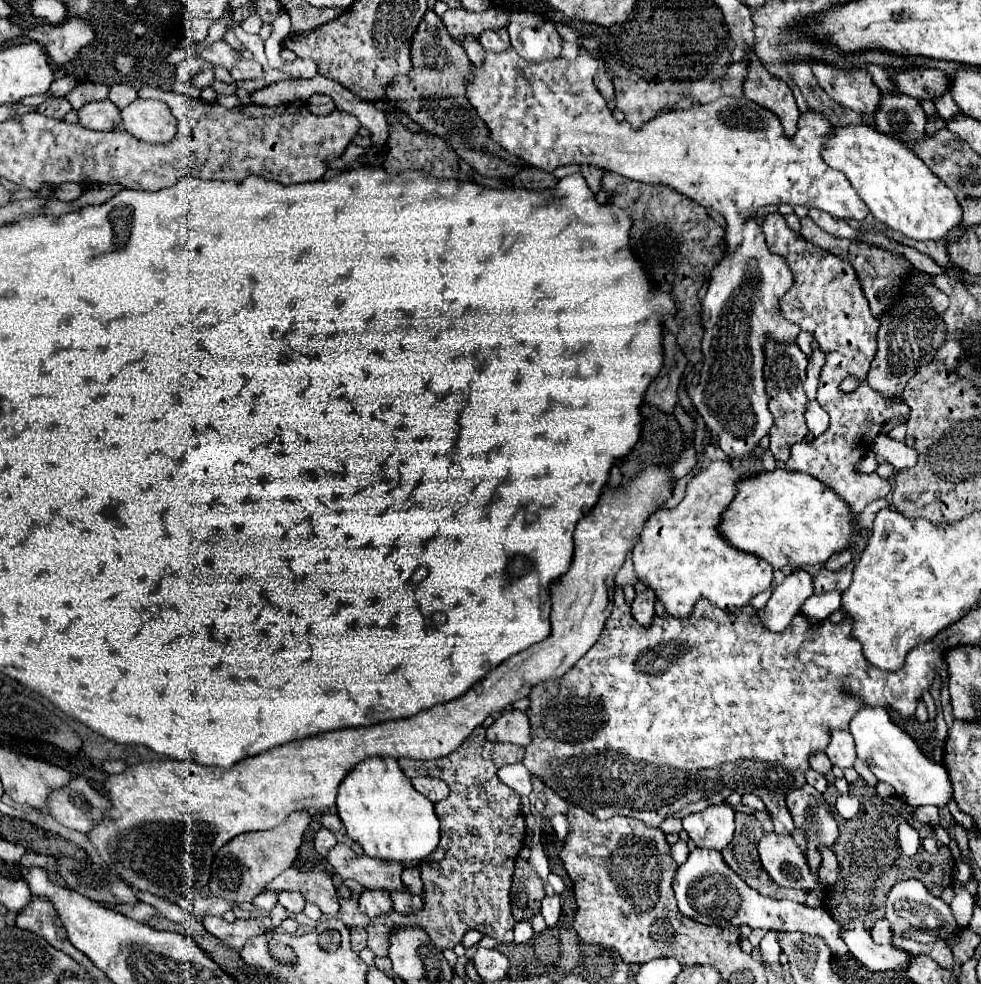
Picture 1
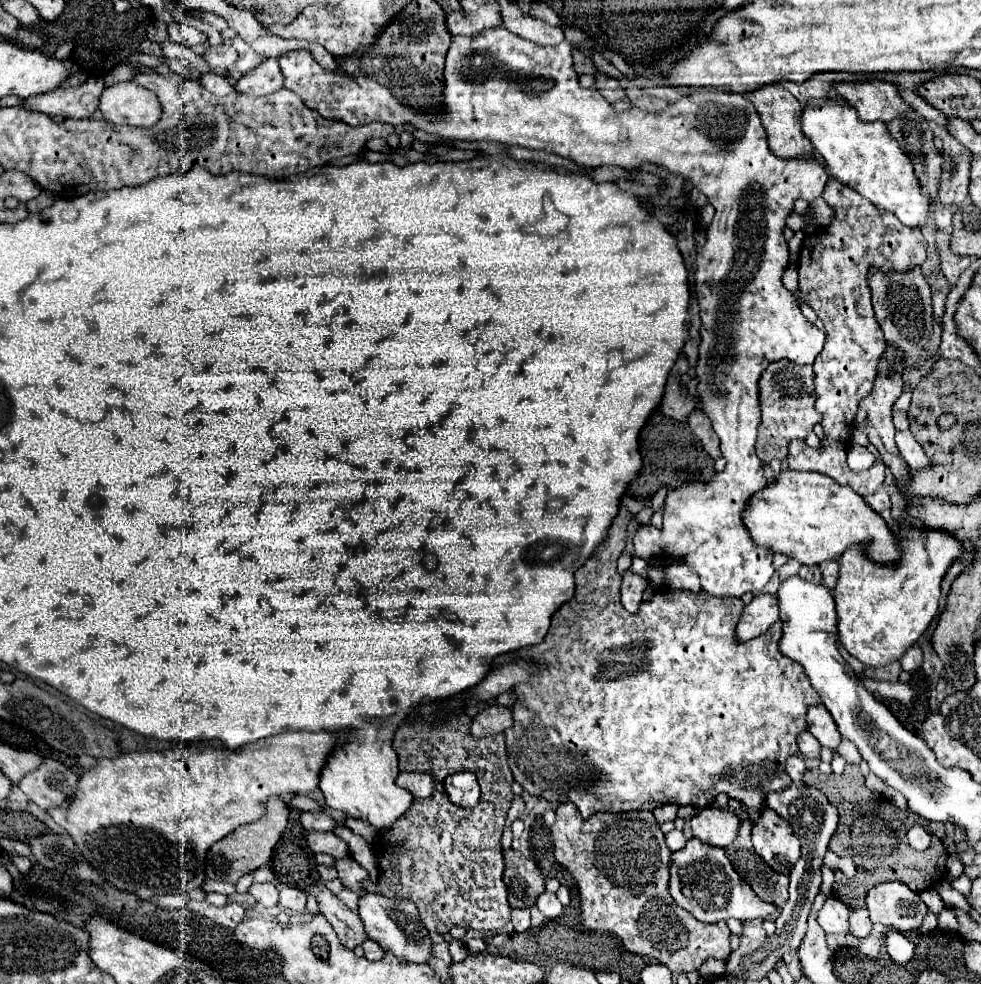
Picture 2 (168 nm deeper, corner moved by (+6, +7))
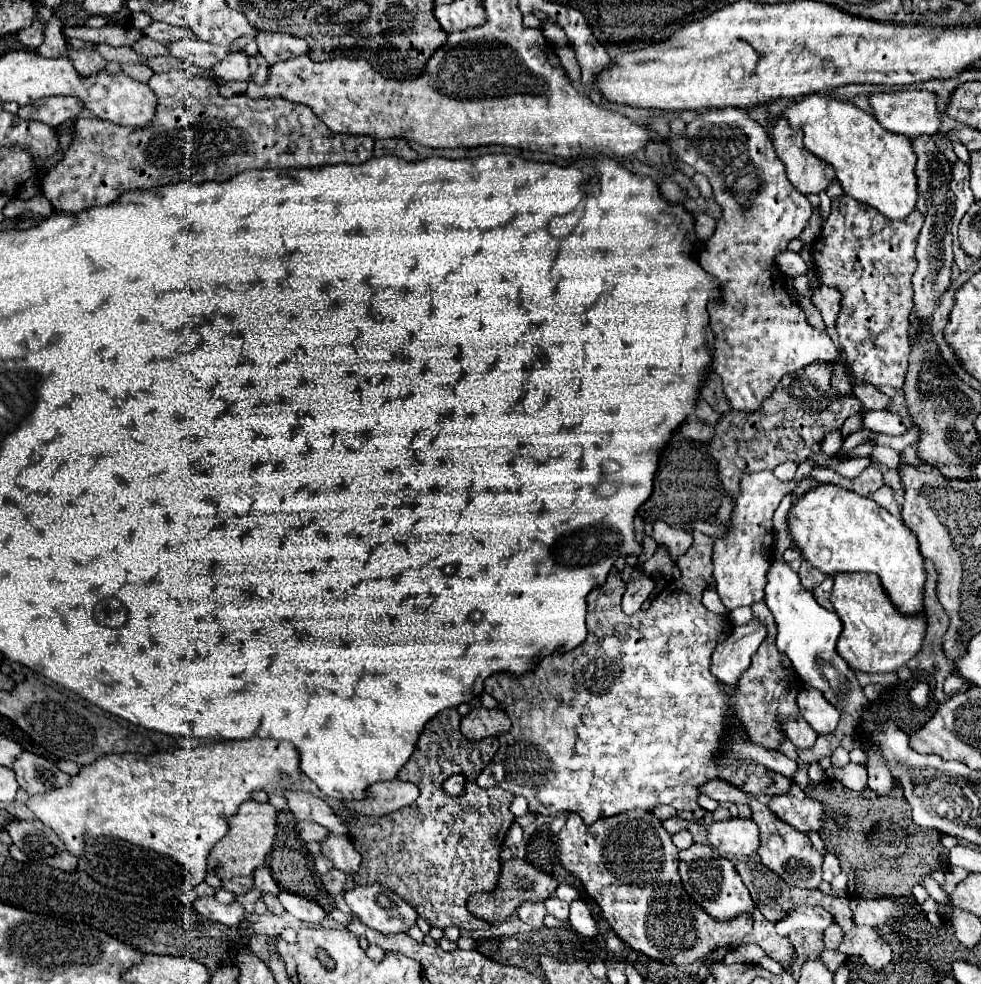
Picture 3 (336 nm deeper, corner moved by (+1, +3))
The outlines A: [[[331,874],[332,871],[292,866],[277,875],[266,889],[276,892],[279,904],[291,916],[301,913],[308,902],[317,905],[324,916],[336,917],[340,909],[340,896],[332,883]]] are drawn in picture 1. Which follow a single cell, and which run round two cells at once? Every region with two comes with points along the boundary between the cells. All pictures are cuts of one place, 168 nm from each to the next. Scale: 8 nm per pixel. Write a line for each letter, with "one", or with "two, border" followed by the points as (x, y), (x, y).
A: two, border (277, 894), (282, 890), (295, 890), (307, 901)

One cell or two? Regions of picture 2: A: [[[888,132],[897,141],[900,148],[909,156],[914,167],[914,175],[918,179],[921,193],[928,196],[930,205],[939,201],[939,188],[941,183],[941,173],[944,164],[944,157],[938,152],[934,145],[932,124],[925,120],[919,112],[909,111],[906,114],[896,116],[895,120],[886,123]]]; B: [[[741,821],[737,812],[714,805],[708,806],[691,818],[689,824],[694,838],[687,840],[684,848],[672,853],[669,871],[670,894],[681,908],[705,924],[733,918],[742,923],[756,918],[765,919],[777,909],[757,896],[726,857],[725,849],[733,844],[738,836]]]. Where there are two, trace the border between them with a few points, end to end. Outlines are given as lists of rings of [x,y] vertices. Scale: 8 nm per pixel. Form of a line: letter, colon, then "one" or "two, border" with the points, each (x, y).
A: one
B: two, border (694, 838), (696, 837), (708, 844), (724, 849)

